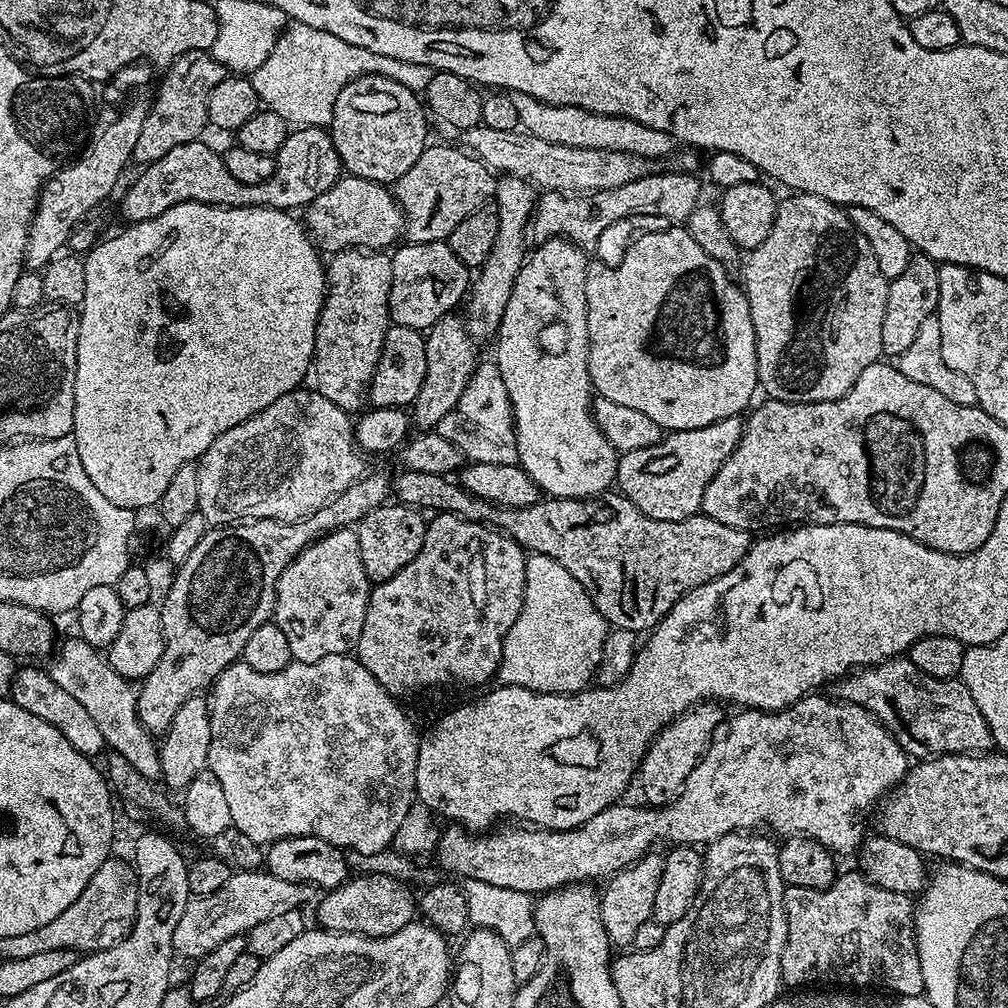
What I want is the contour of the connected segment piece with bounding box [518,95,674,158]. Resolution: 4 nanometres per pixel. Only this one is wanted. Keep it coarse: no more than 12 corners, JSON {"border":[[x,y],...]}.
{"border":[[519,95],[523,131],[546,142],[671,157],[674,137]]}

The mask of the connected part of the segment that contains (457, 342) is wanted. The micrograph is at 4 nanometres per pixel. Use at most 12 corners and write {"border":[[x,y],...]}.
{"border":[[467,323],[427,329],[426,378],[410,406],[417,429],[454,410],[478,363]]}

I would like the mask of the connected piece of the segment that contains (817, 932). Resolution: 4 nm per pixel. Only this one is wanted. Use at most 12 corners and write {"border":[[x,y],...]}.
{"border":[[785,887],[780,979],[924,996],[914,900]]}

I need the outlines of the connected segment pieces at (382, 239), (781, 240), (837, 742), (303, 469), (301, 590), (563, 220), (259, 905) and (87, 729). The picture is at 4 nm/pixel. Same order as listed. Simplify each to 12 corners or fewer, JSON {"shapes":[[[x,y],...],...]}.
{"shapes":[[[347,174],[303,209],[324,254],[391,249],[405,227],[385,185]],[[792,192],[743,261],[758,384],[842,398],[889,281],[841,205]],[[862,706],[721,719],[667,807],[439,833],[441,869],[529,894],[731,832],[861,847],[908,773]],[[301,386],[198,461],[209,526],[302,520],[358,482],[353,417]],[[355,531],[303,548],[276,583],[293,661],[351,653],[370,581]],[[691,172],[626,186],[544,192],[531,231],[591,250],[631,216],[686,222],[701,203]],[[267,870],[233,871],[192,896],[172,950],[188,962],[318,892]],[[17,667],[10,699],[78,754],[105,751],[90,713],[43,667]]]}

